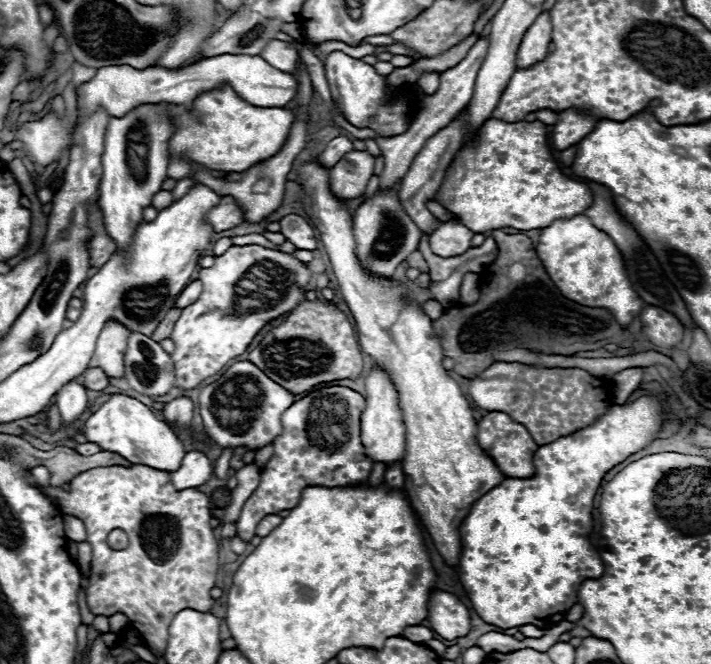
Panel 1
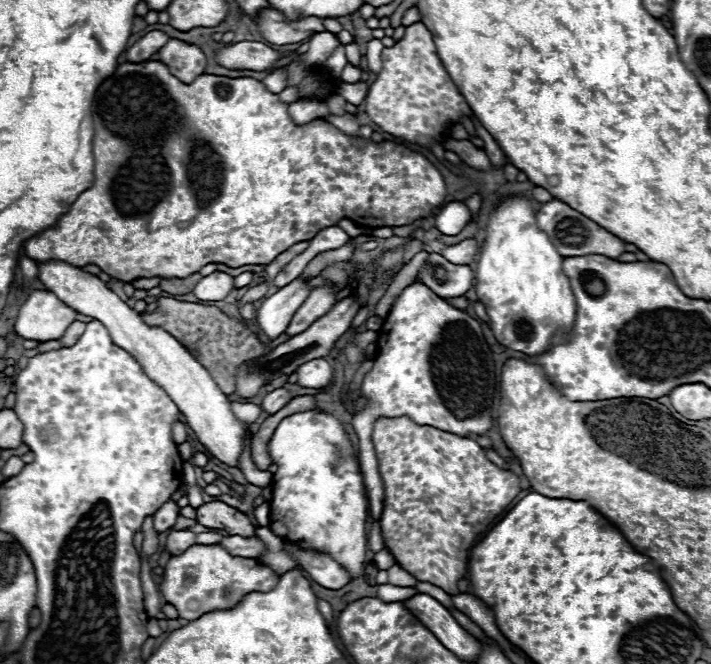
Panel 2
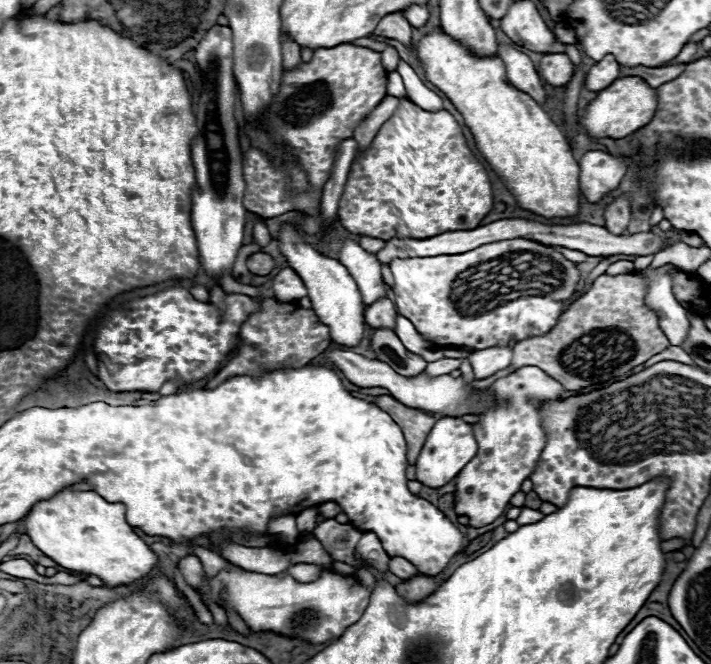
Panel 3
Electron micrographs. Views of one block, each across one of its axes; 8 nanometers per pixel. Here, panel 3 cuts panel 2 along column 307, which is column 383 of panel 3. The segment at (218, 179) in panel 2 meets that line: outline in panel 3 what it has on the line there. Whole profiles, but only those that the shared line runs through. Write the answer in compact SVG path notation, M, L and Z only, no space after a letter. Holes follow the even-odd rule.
M398 98L400 104L390 120L382 124L372 144L358 152L344 194L338 204L340 224L356 234L380 240L390 238L432 238L450 230L474 230L492 210L492 188L484 166L476 160L466 144L460 124L446 110L428 112L408 98Z

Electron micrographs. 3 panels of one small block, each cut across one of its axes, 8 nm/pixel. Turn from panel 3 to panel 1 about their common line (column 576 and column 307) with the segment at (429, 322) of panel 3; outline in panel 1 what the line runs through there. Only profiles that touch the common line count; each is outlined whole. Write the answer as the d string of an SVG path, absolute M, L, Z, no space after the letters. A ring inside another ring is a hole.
M256 244L232 246L222 256L214 256L214 266L200 270L200 280L204 284L200 298L194 304L182 308L182 314L170 336L176 346L170 354L170 358L174 358L176 386L184 390L196 388L204 378L216 374L228 360L244 354L264 324L282 316L284 312L292 312L304 300L304 282L310 282L310 278L312 272L306 268L306 264L296 260L292 254Z

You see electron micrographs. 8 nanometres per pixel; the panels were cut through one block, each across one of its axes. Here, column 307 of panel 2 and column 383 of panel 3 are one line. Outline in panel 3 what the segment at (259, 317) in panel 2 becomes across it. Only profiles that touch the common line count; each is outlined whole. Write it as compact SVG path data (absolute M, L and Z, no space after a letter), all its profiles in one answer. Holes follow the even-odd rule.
M344 240L340 250L340 262L356 280L366 306L378 302L380 298L386 298L386 284L382 282L380 264L376 256L362 250L354 240Z

